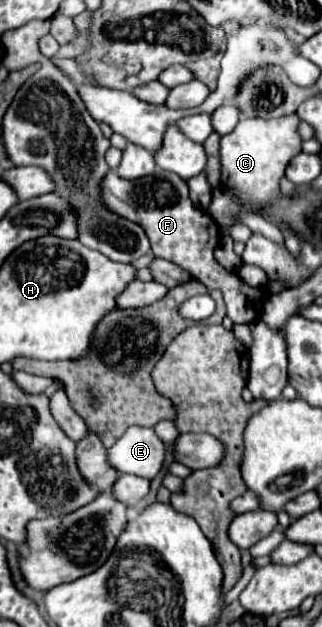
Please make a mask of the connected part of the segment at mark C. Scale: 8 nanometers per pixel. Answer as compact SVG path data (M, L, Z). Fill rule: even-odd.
M297 113L279 117L279 119L241 119L239 125L229 133L223 135L221 141L221 165L223 177L221 183L235 187L237 193L251 201L255 207L267 205L271 199L279 197L279 177L285 175L289 161L301 153L301 135L297 133L299 127Z

